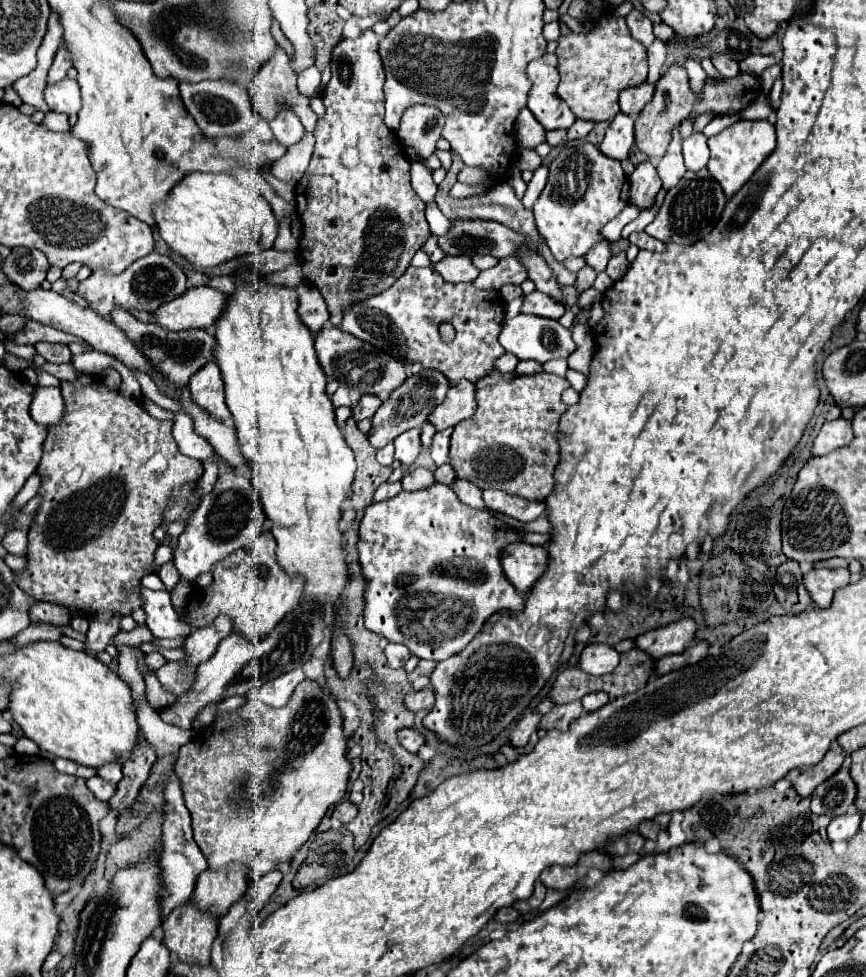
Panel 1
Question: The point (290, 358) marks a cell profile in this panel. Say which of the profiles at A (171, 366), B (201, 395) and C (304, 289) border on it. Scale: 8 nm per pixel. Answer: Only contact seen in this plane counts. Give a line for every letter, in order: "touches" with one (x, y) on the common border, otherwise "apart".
A: touches (213, 346)
B: touches (223, 385)
C: touches (299, 314)

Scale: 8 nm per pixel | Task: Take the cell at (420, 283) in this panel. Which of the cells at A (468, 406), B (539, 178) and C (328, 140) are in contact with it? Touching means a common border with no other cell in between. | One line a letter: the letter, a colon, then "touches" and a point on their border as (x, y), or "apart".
A: touches (465, 379)
B: apart
C: touches (372, 295)

